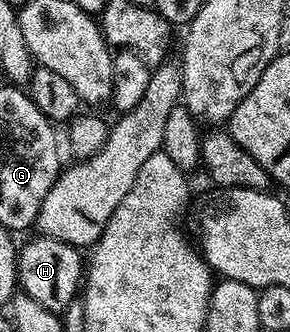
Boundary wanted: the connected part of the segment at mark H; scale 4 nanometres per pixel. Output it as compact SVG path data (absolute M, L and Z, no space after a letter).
M35 236L19 247L16 256L16 281L19 289L30 300L38 300L42 308L63 315L77 301L86 277L86 258L75 250L71 241L63 238Z

